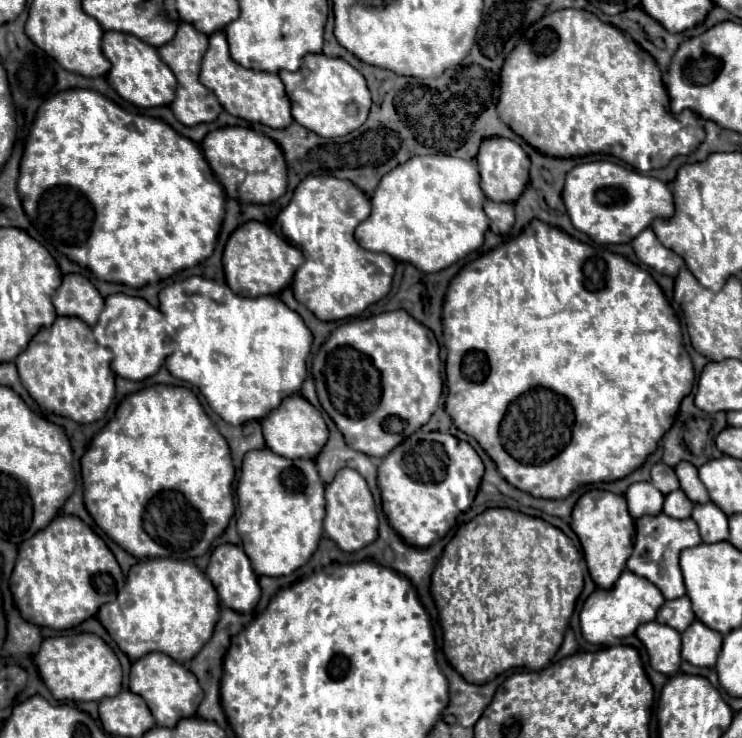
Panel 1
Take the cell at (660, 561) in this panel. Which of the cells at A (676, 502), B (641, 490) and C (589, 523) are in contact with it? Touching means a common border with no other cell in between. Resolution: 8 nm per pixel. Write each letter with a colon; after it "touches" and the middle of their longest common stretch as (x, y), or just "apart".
A: touches (675, 518)
B: touches (649, 514)
C: touches (632, 544)

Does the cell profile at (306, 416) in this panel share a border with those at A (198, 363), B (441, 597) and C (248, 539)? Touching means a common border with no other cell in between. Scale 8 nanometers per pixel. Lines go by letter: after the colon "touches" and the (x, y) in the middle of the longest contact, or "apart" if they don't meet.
A: touches (279, 405)
B: apart
C: touches (286, 456)

